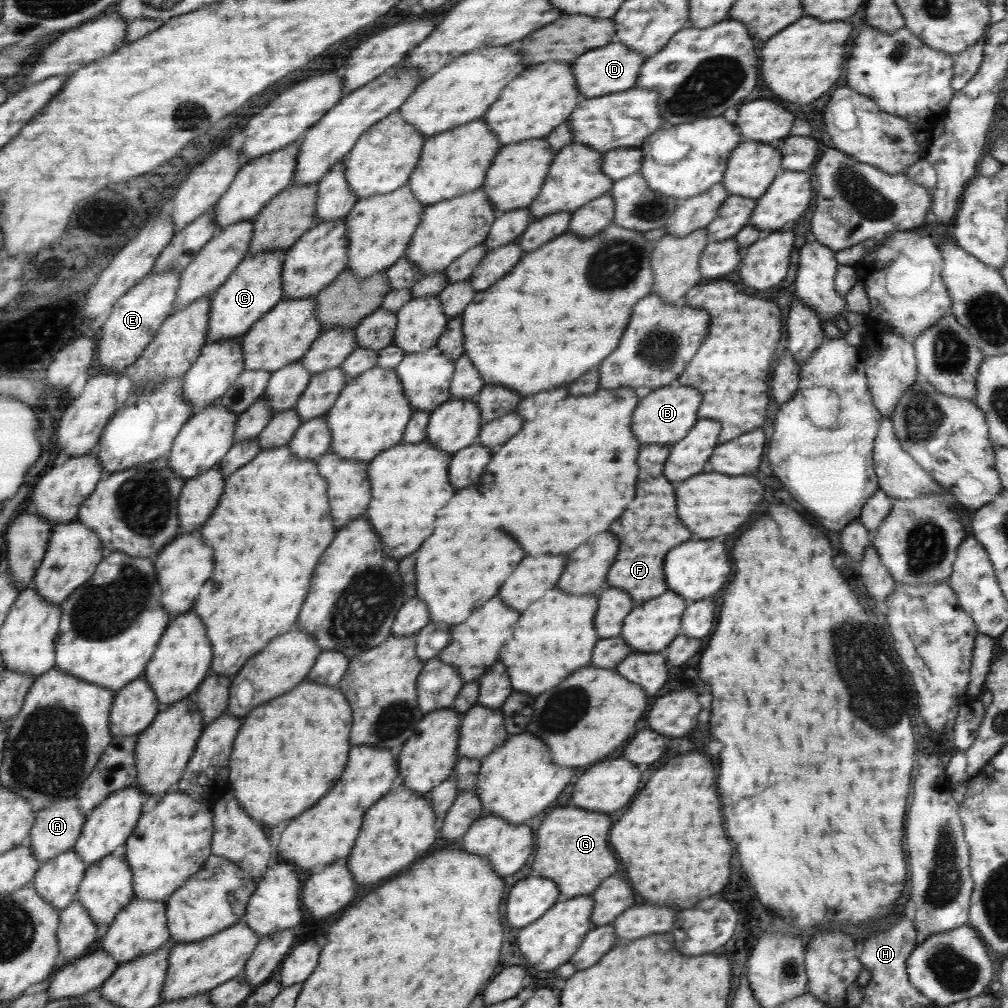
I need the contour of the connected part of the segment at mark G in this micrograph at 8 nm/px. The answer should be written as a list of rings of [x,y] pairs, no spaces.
[[[554,808],[538,828],[536,834],[536,856],[532,868],[550,878],[563,898],[589,896],[596,886],[618,872],[616,858],[608,848],[610,820],[606,814],[584,812],[580,808]]]

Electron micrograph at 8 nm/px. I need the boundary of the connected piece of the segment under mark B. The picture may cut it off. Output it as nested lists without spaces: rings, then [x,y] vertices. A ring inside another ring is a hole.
[[[666,386],[652,389],[642,402],[638,402],[632,414],[632,432],[640,444],[673,445],[682,440],[696,424],[698,406],[700,406],[700,392],[694,392],[694,388]]]

